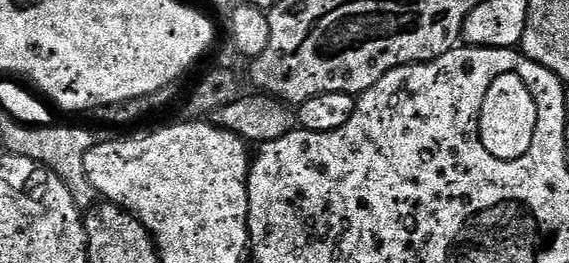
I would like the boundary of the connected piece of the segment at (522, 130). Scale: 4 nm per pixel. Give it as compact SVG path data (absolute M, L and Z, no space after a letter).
M503 74L495 78L485 94L479 115L479 133L485 150L499 161L515 161L529 152L536 128L537 104L527 82L517 74Z

